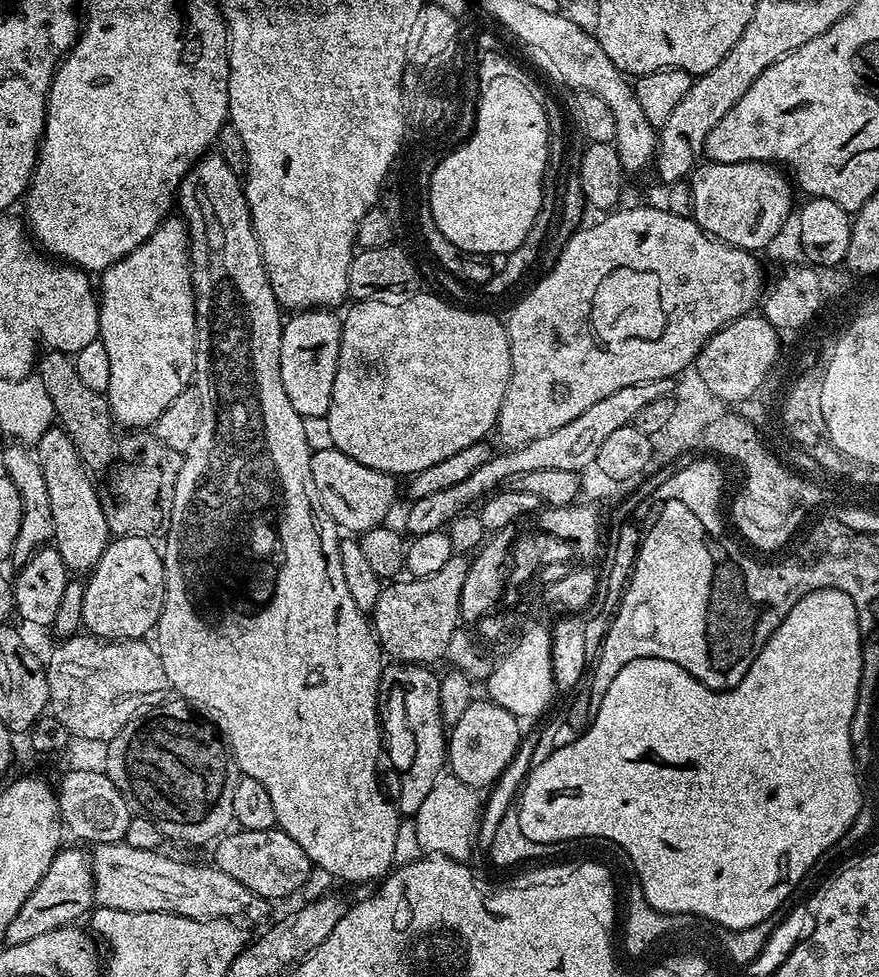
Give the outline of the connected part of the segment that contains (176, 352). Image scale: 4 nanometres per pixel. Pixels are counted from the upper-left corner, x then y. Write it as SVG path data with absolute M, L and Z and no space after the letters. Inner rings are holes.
M169 215L142 246L104 269L98 280L98 303L98 338L106 346L106 354L110 354L110 386L106 395L112 419L124 430L147 429L155 425L158 414L178 394L189 391L196 375L196 299L192 289L188 228L179 215Z

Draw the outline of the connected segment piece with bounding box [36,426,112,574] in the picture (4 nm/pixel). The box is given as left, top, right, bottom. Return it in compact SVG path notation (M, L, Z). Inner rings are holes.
M58 426L48 428L46 434L39 439L36 445L36 456L43 468L43 477L46 479L46 488L49 491L50 510L53 511L54 536L53 545L58 549L62 560L66 562L71 573L83 574L92 571L102 554L108 548L112 535L106 516L102 513L99 492L96 491L95 481L91 473L81 460L77 448L70 441L69 436Z

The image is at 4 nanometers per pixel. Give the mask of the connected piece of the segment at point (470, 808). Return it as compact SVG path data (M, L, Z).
M445 775L430 790L429 797L422 802L413 817L416 840L425 853L467 861L478 840L481 815L482 798L479 791L454 775Z

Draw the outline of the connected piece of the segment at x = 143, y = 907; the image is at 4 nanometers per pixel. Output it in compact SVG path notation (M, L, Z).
M98 844L91 849L94 900L101 908L131 912L165 912L191 920L240 918L254 903L254 897L242 882L222 874L214 866L186 864L163 856L163 851L134 850L134 846Z

